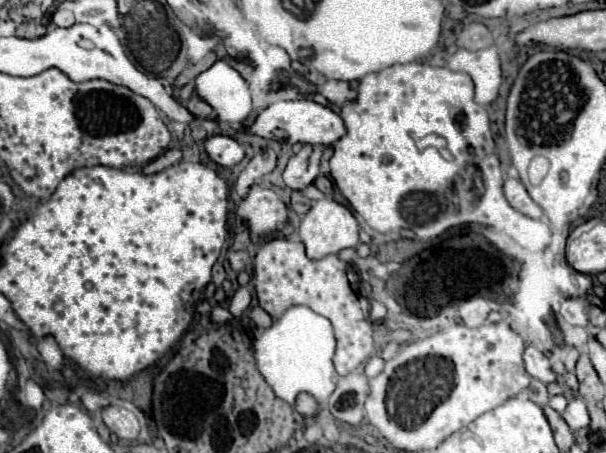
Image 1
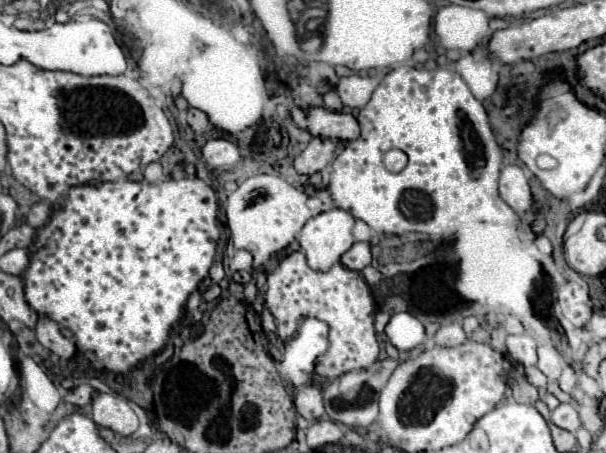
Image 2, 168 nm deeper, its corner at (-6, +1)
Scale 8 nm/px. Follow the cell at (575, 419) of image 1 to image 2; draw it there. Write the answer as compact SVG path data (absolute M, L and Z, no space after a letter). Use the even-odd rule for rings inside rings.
M560 404L560 406L552 412L552 422L554 422L556 426L568 430L568 432L576 432L576 430L582 426L576 408L570 406L570 404Z

